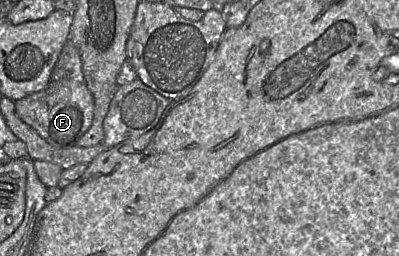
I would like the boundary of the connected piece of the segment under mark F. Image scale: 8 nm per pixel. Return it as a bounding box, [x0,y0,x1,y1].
[16,41,94,148]

